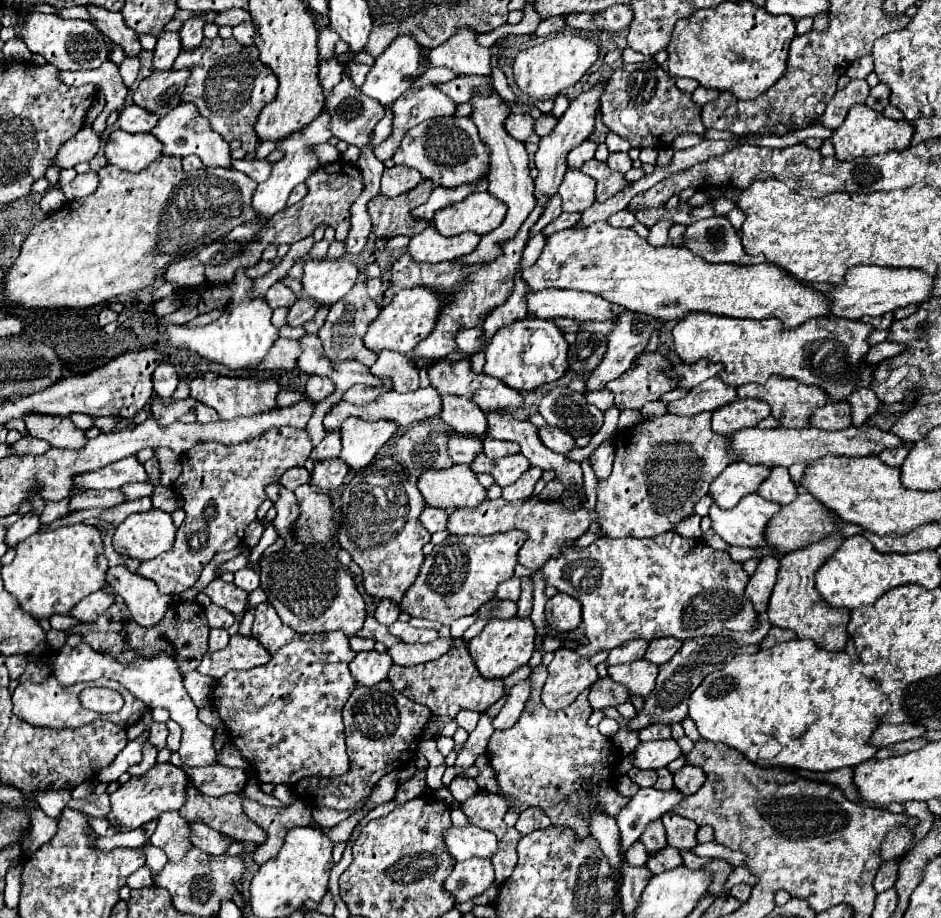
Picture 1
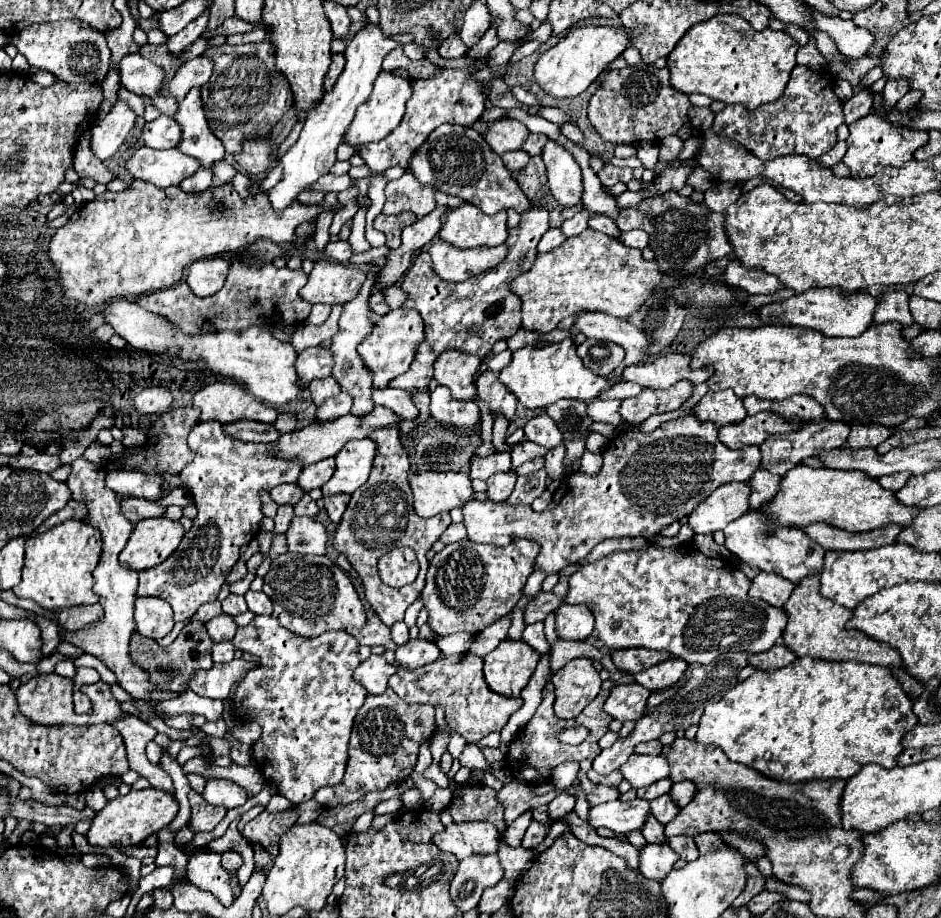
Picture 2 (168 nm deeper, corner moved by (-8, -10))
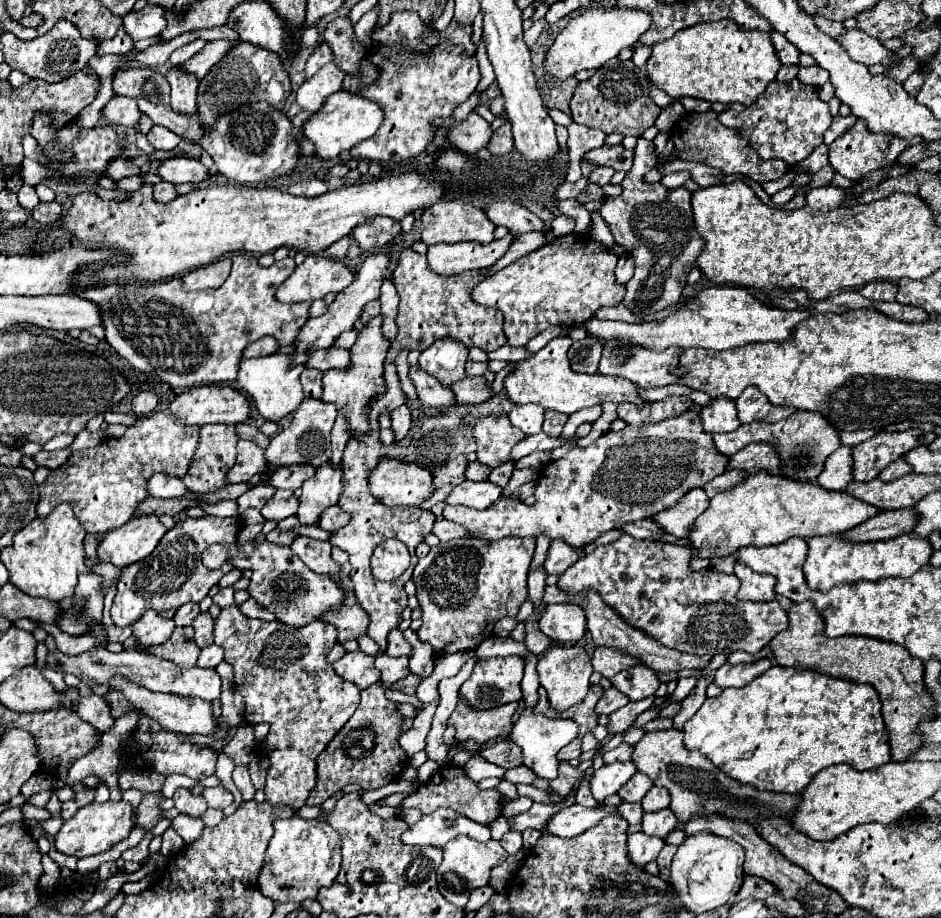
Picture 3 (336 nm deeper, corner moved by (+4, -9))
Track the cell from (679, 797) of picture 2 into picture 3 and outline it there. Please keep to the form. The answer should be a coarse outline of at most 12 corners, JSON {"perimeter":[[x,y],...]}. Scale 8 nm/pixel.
{"perimeter":[[652,786],[642,798],[644,812],[662,810],[670,804],[664,788]]}

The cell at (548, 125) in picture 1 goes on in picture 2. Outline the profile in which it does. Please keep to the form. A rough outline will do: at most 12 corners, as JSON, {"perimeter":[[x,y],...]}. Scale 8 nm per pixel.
{"perimeter":[[530,133],[522,151],[540,155],[548,135]]}

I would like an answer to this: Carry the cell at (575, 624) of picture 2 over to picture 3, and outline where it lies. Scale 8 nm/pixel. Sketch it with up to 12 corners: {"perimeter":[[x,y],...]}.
{"perimeter":[[550,604],[540,628],[556,642],[578,642],[586,616],[574,604]]}

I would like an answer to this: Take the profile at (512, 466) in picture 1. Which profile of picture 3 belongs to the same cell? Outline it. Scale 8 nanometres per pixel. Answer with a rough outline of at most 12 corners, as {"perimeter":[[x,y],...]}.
{"perimeter":[[464,480],[444,498],[486,510],[502,490],[492,482]]}

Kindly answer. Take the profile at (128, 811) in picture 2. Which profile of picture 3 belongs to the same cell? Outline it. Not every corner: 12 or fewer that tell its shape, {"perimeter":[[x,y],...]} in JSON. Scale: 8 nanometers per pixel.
{"perimeter":[[92,802],[54,836],[62,854],[86,858],[128,838],[128,802]]}

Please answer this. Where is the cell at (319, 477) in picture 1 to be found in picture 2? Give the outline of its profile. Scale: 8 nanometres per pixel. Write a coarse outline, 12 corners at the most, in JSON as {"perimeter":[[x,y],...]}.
{"perimeter":[[336,493],[324,497],[328,517],[338,523],[350,495]]}

